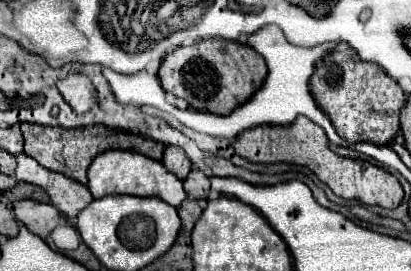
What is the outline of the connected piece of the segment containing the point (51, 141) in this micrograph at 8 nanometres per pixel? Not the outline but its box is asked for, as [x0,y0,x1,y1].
[25,125,165,183]

